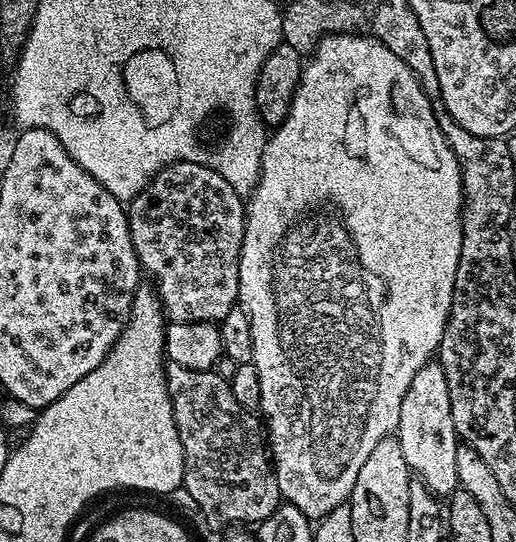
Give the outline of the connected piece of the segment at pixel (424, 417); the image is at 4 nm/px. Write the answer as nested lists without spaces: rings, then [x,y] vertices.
[[[433,359],[410,379],[406,395],[402,395],[402,411],[398,415],[398,427],[394,434],[400,440],[402,455],[415,480],[444,499],[458,488],[456,447],[458,438],[454,427],[454,415],[450,415],[450,391],[446,387],[446,375],[439,360]]]

